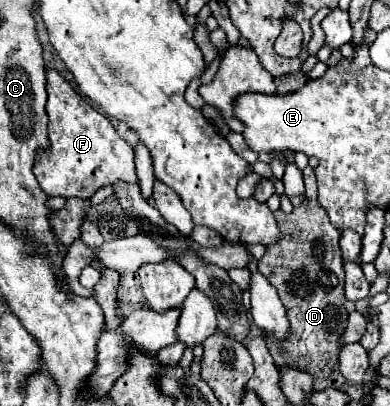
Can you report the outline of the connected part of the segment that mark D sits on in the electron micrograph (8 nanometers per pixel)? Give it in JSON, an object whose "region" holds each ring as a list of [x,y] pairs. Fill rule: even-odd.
{"region":[[[311,166],[303,170],[303,178],[307,186],[305,202],[287,214],[287,222],[279,226],[279,242],[267,246],[265,256],[257,262],[259,272],[277,288],[291,322],[291,338],[287,344],[281,348],[281,344],[267,340],[267,346],[279,370],[289,366],[309,372],[313,378],[329,378],[337,366],[343,346],[341,336],[349,318],[345,310],[345,272],[339,252],[339,230],[333,228],[327,212],[317,202],[315,172]]]}

